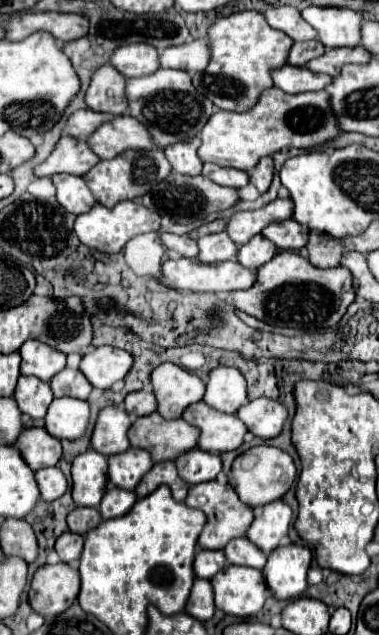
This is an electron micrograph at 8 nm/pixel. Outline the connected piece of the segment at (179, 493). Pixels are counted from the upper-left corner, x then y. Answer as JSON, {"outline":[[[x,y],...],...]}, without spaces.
{"outline":[[[159,462],[159,464],[153,464],[153,468],[137,484],[135,494],[137,494],[137,498],[145,498],[147,494],[151,494],[161,484],[167,484],[171,488],[173,498],[177,502],[183,502],[185,500],[189,486],[179,478],[177,468],[175,468],[175,462]]]}

